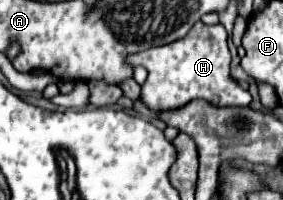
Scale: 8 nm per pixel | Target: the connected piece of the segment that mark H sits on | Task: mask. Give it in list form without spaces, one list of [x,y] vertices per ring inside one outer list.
[[[199,21],[193,25],[187,37],[169,45],[131,53],[127,57],[127,63],[131,67],[143,65],[149,73],[147,81],[143,83],[143,105],[147,105],[151,111],[175,109],[193,99],[207,99],[221,107],[251,103],[249,91],[241,89],[237,83],[231,81],[229,75],[231,55],[227,49],[227,31],[223,29],[221,23],[209,27]]]

